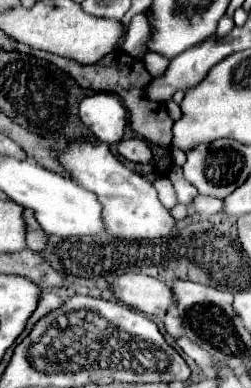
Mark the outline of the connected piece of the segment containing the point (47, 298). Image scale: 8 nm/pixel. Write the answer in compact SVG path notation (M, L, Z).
M46 291L46 293L42 293L42 299L40 299L40 305L38 305L38 309L36 309L36 313L30 317L30 321L28 321L28 327L34 327L42 317L46 317L50 311L54 311L54 309L58 309L62 305L62 299L54 293L54 291Z

